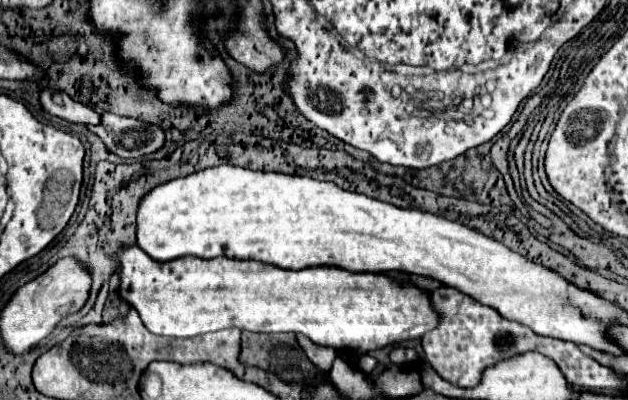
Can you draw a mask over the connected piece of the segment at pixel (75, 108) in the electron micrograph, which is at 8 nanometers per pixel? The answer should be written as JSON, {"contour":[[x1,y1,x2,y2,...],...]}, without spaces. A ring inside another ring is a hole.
{"contour":[[41,89,41,105,51,115,61,117,69,123,81,123,81,125,101,123,101,115,95,113,89,105,73,101,67,93,61,93,55,89]]}

